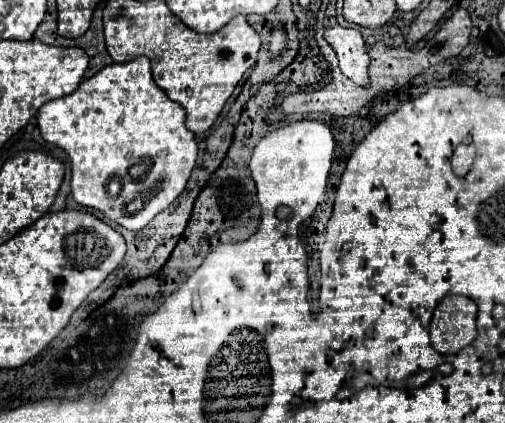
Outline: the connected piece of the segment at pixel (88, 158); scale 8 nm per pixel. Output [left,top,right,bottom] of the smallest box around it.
[36,57,198,231]

